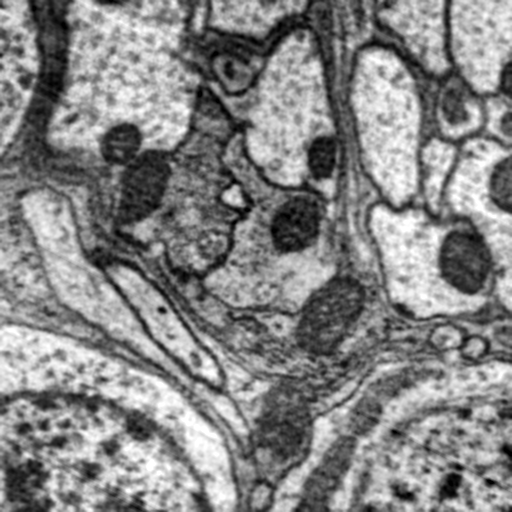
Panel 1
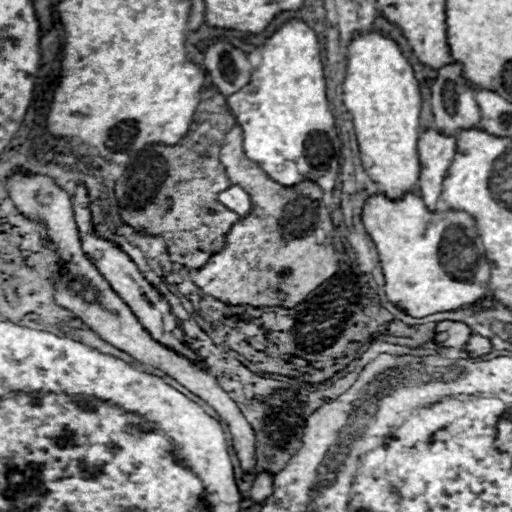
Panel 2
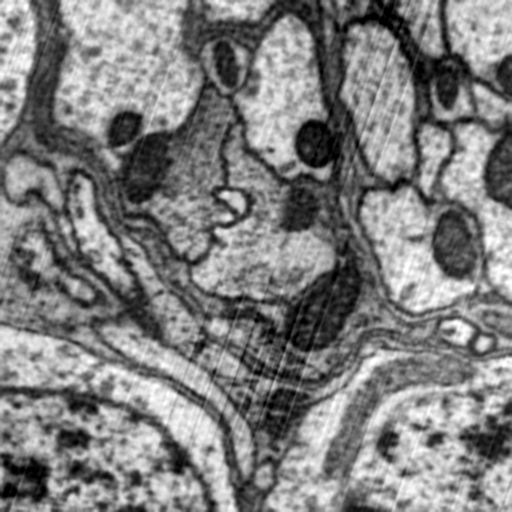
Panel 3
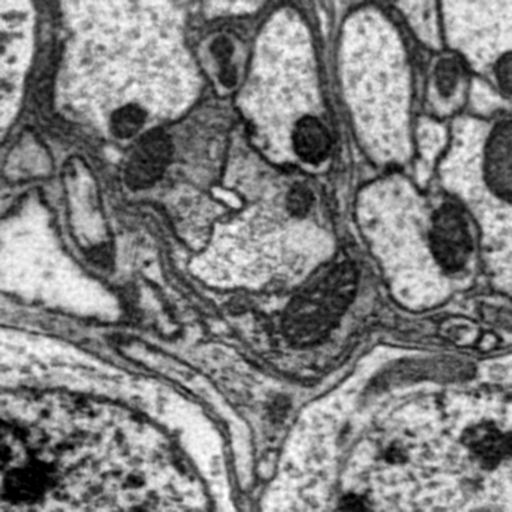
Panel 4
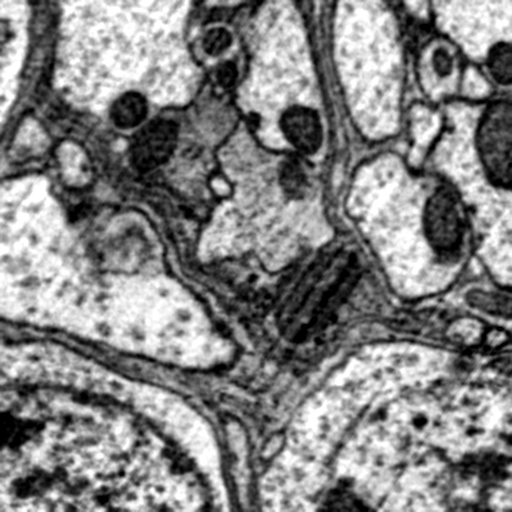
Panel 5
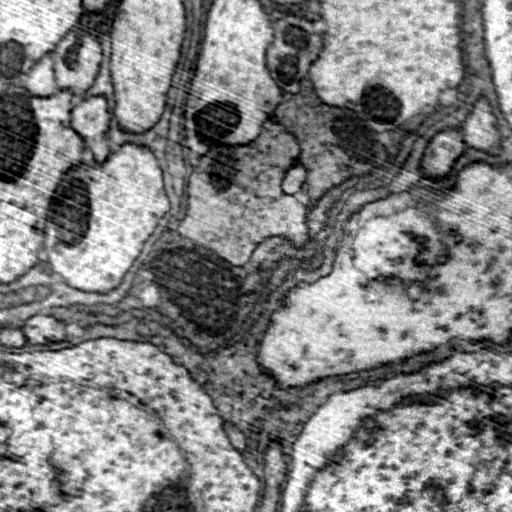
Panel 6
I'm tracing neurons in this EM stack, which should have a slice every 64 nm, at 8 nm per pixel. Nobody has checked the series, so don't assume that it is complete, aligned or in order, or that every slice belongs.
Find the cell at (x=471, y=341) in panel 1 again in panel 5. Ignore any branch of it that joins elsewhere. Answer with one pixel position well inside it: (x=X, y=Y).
(x=495, y=338)

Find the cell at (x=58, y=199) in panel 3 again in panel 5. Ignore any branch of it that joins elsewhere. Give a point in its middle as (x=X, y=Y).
(x=30, y=140)

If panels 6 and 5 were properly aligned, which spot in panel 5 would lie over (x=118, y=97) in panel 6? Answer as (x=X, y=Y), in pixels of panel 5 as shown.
(x=393, y=97)

